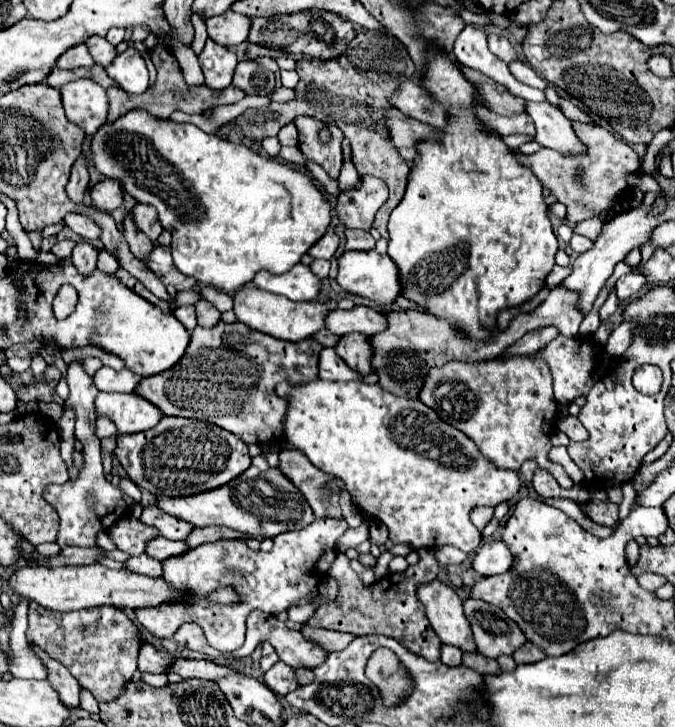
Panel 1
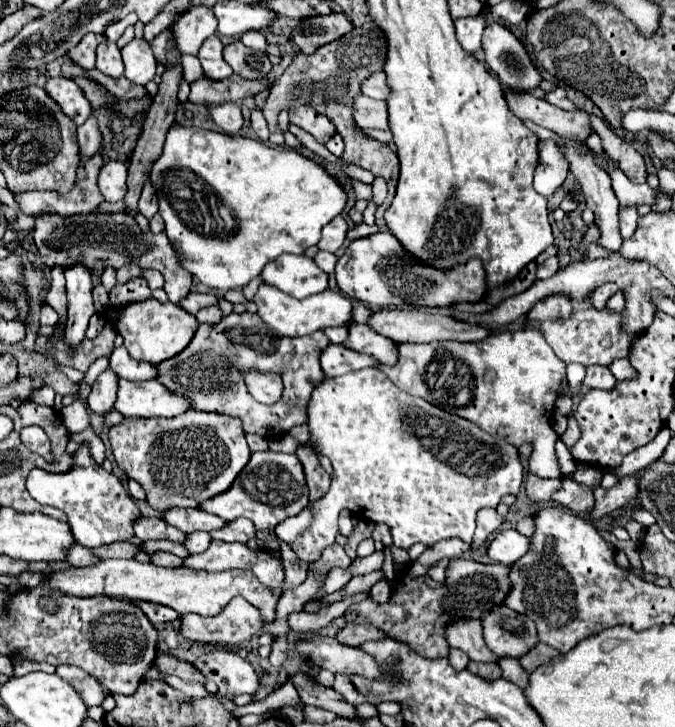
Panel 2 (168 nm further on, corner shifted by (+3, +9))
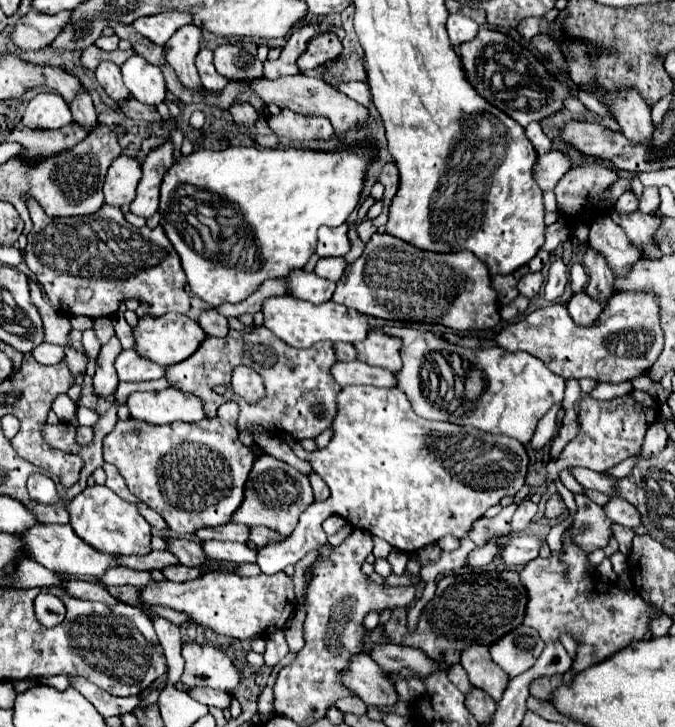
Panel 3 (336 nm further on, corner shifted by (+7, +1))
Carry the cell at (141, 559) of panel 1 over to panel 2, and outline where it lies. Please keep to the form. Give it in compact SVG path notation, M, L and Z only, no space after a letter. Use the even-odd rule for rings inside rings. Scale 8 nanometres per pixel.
M155 552L155 554L151 554L151 564L167 566L167 568L177 568L177 566L181 566L181 558L177 558L171 552Z

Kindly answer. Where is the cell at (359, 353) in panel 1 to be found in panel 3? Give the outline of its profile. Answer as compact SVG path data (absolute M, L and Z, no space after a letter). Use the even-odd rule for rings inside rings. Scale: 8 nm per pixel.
M373 328L363 342L355 344L357 358L371 366L381 366L391 372L401 370L401 338L389 336L379 328Z

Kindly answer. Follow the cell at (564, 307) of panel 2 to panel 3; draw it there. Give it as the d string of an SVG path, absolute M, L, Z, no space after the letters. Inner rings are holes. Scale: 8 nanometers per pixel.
M555 260L549 266L549 274L545 280L545 298L557 300L563 294L567 282L569 282L569 268L565 266L563 260Z

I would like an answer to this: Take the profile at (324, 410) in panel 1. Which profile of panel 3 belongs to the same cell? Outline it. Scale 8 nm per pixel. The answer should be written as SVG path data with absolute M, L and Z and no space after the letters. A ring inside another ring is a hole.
M345 386L345 388L339 392L339 396L337 396L337 404L339 404L339 412L337 412L337 418L335 418L335 422L333 422L335 436L333 436L333 440L329 442L327 448L317 450L317 452L307 452L307 450L303 450L303 446L301 446L298 440L289 444L295 456L301 458L301 460L305 460L305 462L309 462L311 468L313 468L313 472L317 472L317 474L325 480L325 484L331 488L331 496L329 496L327 500L323 500L323 502L313 502L313 504L301 514L297 528L293 530L293 534L291 534L285 542L279 542L279 544L275 542L275 544L269 544L269 546L263 546L263 548L257 550L257 564L259 564L261 572L265 572L265 574L281 572L285 566L291 566L291 564L295 564L297 560L301 560L309 550L315 550L317 546L327 544L327 534L323 532L321 524L323 524L323 520L327 520L327 518L333 516L333 514L337 514L337 516L341 516L341 518L347 518L347 522L349 522L351 526L359 528L359 530L367 530L367 532L371 532L373 536L377 534L379 538L387 540L393 548L411 554L411 552L421 550L421 548L427 546L427 544L437 542L437 540L439 540L441 536L445 536L445 534L453 534L453 536L457 536L457 538L463 538L463 536L471 530L471 524L473 524L475 520L479 520L479 518L487 512L487 508L499 504L499 500L501 500L503 496L515 496L515 494L523 488L523 484L525 484L527 468L529 468L529 456L527 456L525 446L521 446L519 440L511 440L509 436L503 436L503 434L497 436L497 434L481 432L479 428L473 428L473 426L457 426L457 424L449 424L449 422L431 422L431 420L419 418L419 416L415 416L415 412L413 412L413 408L411 408L411 402L407 400L407 396L405 396L399 388Z

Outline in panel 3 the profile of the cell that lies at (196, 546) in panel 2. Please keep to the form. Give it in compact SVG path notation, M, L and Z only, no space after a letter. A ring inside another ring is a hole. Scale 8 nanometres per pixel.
M209 540L209 542L203 542L201 546L207 552L207 556L213 556L217 560L227 560L227 562L237 562L237 564L241 564L241 562L255 564L257 562L255 550L251 550L247 544L241 544L241 542Z

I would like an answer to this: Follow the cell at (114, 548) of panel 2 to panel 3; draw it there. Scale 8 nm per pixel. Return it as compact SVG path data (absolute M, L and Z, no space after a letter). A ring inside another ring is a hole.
M153 550L145 556L123 556L121 562L123 562L123 566L127 566L131 570L145 570L145 572L163 570L165 566L179 564L177 556L173 556L171 552L161 552L161 550Z

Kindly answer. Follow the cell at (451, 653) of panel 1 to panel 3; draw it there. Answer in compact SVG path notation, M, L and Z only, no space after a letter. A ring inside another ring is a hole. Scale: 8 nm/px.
M453 664L453 668L449 670L449 680L451 680L463 694L467 694L469 688L471 688L471 682L469 682L469 678L467 678L467 672L463 670L461 664Z

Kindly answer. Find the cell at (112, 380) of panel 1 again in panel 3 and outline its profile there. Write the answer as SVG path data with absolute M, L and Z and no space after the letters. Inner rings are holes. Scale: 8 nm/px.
M123 350L115 362L117 374L121 382L143 382L143 380L157 380L165 376L165 368L145 360L135 350Z

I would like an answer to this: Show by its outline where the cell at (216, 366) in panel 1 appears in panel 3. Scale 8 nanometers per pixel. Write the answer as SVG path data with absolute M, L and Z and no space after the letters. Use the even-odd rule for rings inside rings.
M265 326L255 328L251 334L235 332L231 330L225 338L205 338L201 348L189 356L187 360L169 366L167 368L167 380L171 386L191 392L199 396L205 402L205 412L209 418L217 416L217 408L227 402L235 400L239 404L239 418L237 428L253 432L255 424L261 424L267 432L273 434L291 434L297 440L303 438L317 438L323 430L331 428L333 416L337 412L337 392L341 392L341 386L331 376L331 366L337 362L335 348L331 342L313 344L313 348L293 348L285 344L283 340L277 340L273 332L269 332ZM237 366L247 366L263 376L265 384L265 398L251 404L243 400L239 394L231 388L231 372ZM215 386L227 386L227 392L223 396L215 394ZM323 402L325 404L325 418L315 418L313 404Z

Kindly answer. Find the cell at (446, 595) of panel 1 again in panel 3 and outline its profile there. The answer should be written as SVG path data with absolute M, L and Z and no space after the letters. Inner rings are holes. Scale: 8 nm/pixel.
M469 646L461 654L461 666L465 668L469 682L475 688L481 688L485 694L493 696L495 702L501 700L501 696L509 684L509 676L497 664L493 664L489 648Z

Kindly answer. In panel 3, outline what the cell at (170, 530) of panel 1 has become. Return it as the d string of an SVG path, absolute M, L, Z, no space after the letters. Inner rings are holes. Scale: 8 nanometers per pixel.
M223 524L217 528L201 528L197 532L201 540L235 540L235 542L247 542L249 540L249 526L243 524Z

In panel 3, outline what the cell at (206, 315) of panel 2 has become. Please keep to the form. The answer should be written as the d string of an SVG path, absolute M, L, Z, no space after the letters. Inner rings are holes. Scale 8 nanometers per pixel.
M205 310L199 318L199 326L209 334L209 336L219 336L225 338L229 334L229 324L227 318L221 316L217 310Z

